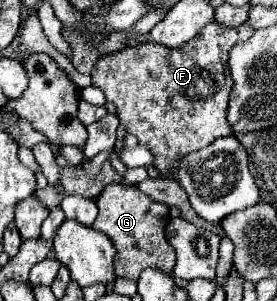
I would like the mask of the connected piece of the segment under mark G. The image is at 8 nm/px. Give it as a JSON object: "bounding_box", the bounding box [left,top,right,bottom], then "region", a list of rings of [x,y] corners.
{"bounding_box":[92,184,176,282],"region":[[[108,184],[98,196],[96,204],[100,212],[92,228],[106,234],[116,248],[114,256],[116,278],[126,278],[136,282],[138,274],[146,270],[146,266],[156,266],[164,274],[172,274],[176,254],[164,236],[164,226],[170,220],[168,206],[150,200],[136,186],[126,186],[126,184]]]}

